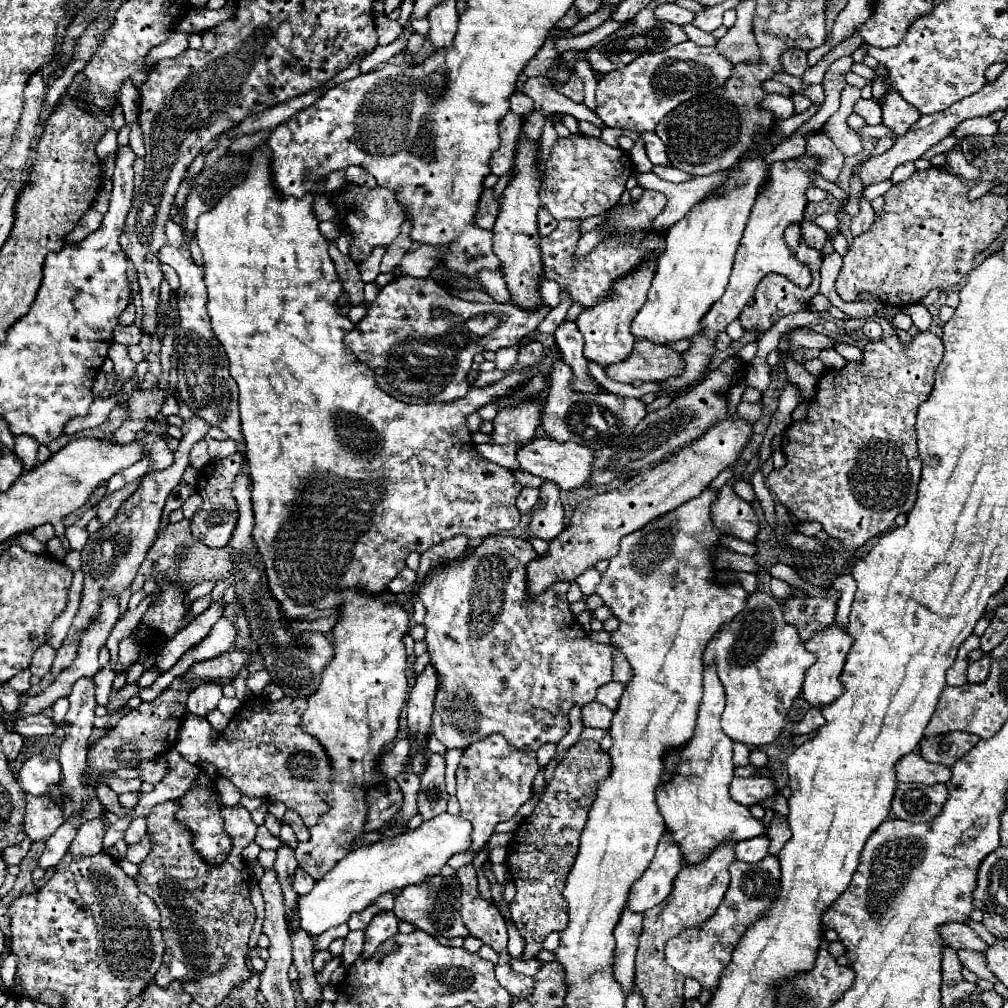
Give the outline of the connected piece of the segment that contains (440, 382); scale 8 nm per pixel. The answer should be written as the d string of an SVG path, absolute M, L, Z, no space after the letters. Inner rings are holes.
M396 277L392 283L380 289L366 317L344 337L344 345L360 363L366 363L376 373L376 383L390 397L396 397L402 403L420 405L440 401L448 403L468 393L466 375L476 353L518 345L524 335L538 327L548 311L550 307L546 305L540 309L540 313L524 313L524 309L514 309L512 303L470 303L448 295L434 281ZM434 305L440 305L440 309L446 309L450 315L432 319L430 307ZM482 315L498 317L498 327L484 337L470 337L470 333L460 335L460 327L464 331L464 323L468 319Z

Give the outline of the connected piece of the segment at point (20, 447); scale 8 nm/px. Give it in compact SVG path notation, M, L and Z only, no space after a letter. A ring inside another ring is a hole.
M16 437L16 447L14 447L16 455L22 457L22 465L24 471L30 471L36 465L36 451L38 445L30 439L30 437Z

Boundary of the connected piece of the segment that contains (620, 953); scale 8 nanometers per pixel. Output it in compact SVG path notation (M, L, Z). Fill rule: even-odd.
M624 909L622 919L614 931L616 937L614 973L626 993L630 993L634 987L634 959L638 949L638 937L642 933L642 921L644 921L644 913Z

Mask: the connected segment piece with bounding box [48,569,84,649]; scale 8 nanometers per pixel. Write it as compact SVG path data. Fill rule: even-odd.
M78 569L74 573L74 581L72 581L72 587L70 587L70 593L68 593L68 605L64 609L64 613L60 613L56 617L56 621L52 623L50 631L48 631L48 645L52 645L54 649L58 649L72 625L72 619L80 607L80 593L82 593L82 587L84 587L84 573L80 573L82 569Z

